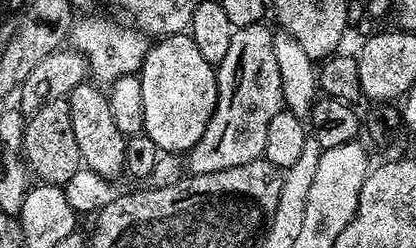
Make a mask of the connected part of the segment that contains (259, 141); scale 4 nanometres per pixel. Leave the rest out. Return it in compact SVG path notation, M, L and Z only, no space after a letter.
M265 23L253 24L252 26L244 26L243 28L235 28L232 34L232 43L228 46L228 54L224 54L222 61L216 65L218 73L218 101L216 102L216 110L212 114L212 118L208 122L208 126L204 130L204 134L200 138L200 142L196 142L196 146L190 149L185 157L189 171L193 174L212 174L216 170L232 170L232 166L244 166L244 162L252 162L262 156L264 150L264 141L268 135L268 125L272 122L276 113L283 111L284 105L281 96L281 82L279 67L276 66L275 51L273 50L274 32L266 29Z

